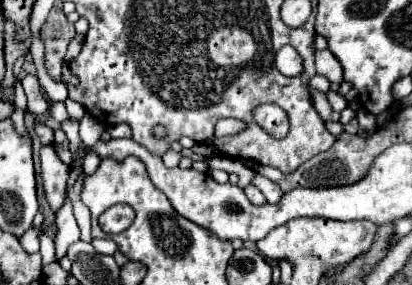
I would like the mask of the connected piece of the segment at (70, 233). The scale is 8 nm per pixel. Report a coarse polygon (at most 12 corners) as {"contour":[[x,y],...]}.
{"contour":[[69,200],[57,212],[55,258],[65,256],[69,244],[80,240]]}

